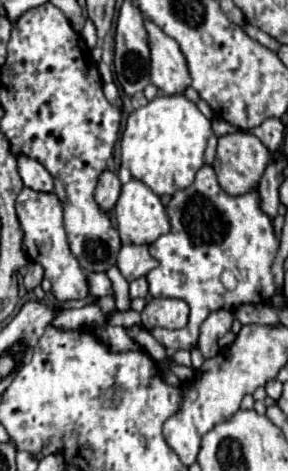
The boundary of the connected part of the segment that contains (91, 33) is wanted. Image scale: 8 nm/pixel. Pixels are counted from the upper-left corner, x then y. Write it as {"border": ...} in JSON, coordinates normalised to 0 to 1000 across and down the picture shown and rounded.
{"border":[[[309,40],[295,45],[295,57],[288,57],[288,66],[281,66],[281,79],[288,79],[288,87],[302,91],[309,104],[330,100],[330,91],[337,91],[337,62],[330,62],[330,53],[323,53]]]}

